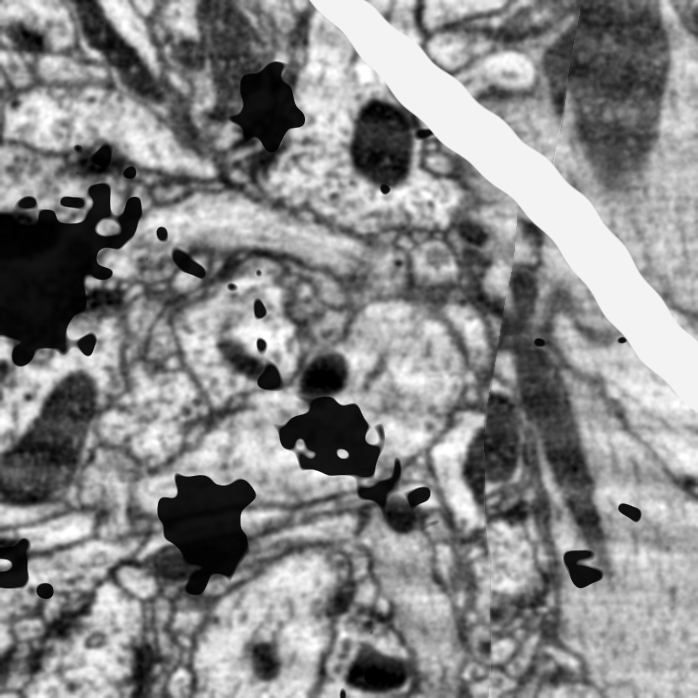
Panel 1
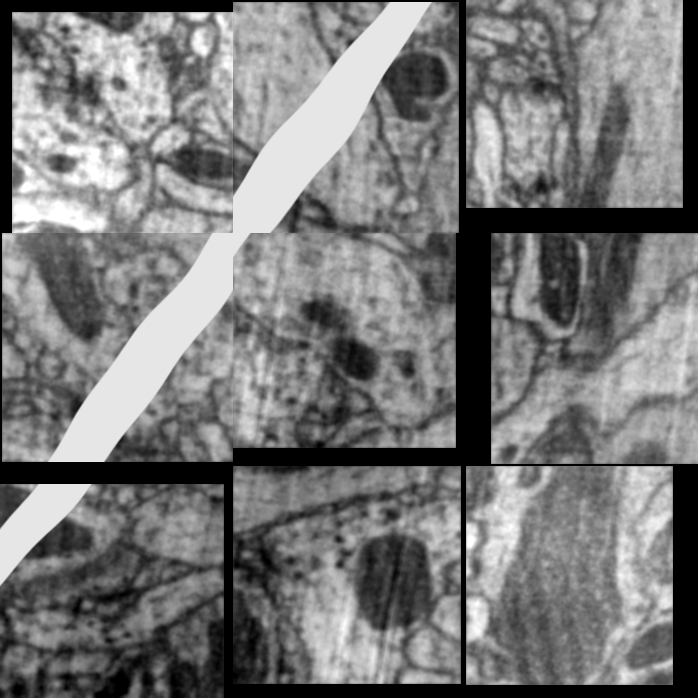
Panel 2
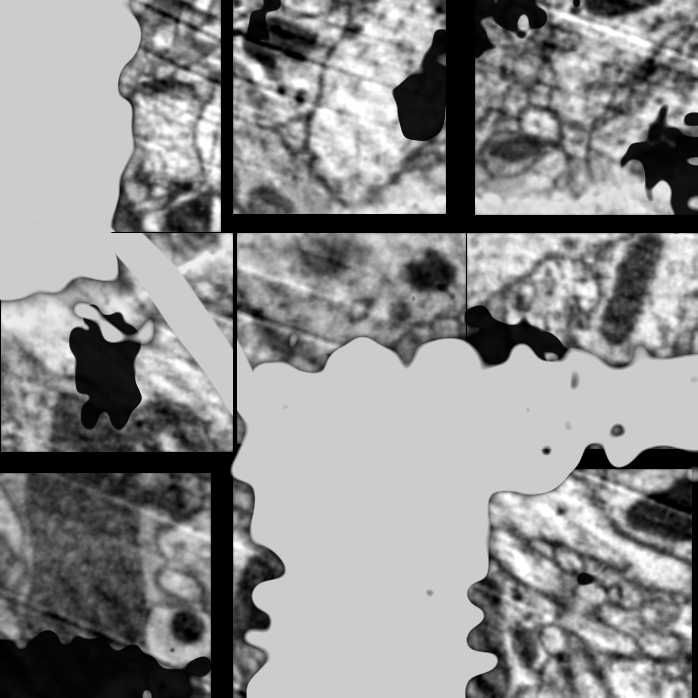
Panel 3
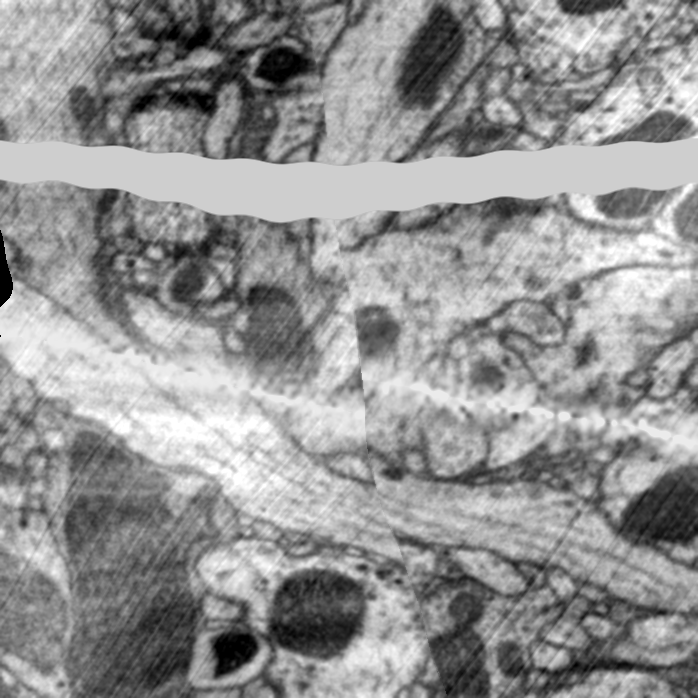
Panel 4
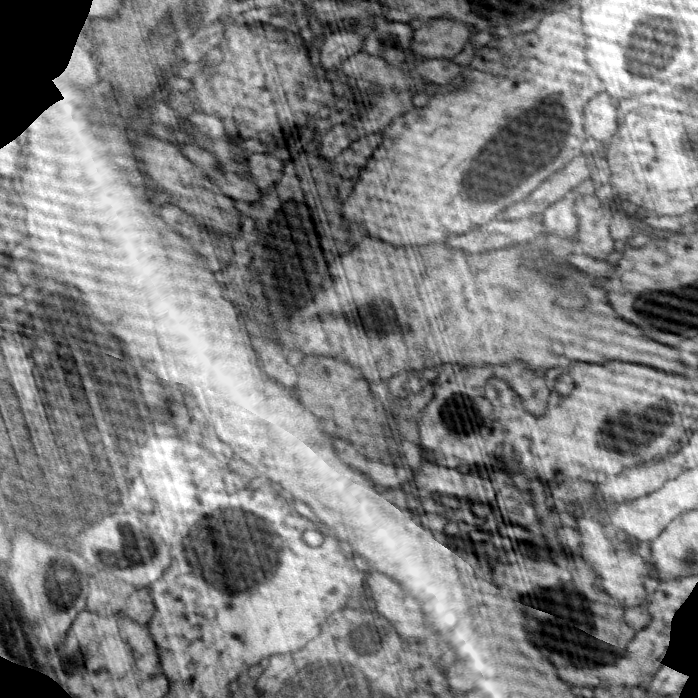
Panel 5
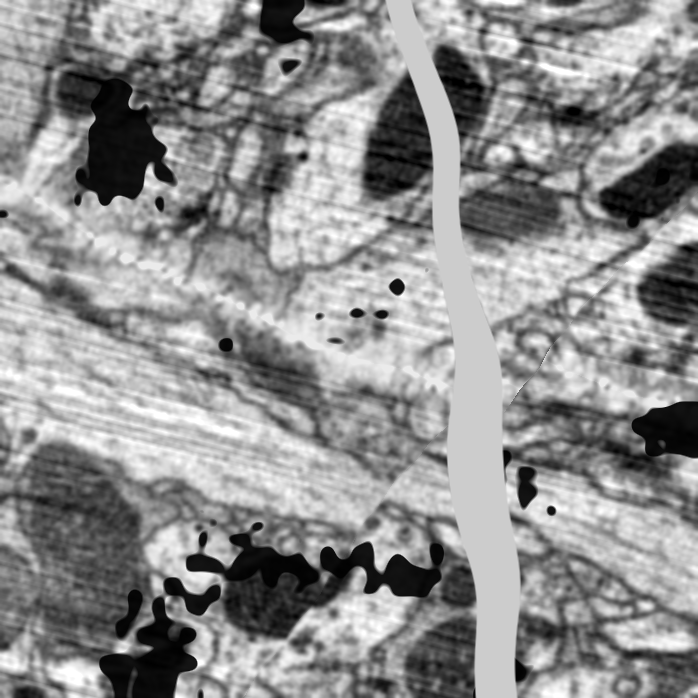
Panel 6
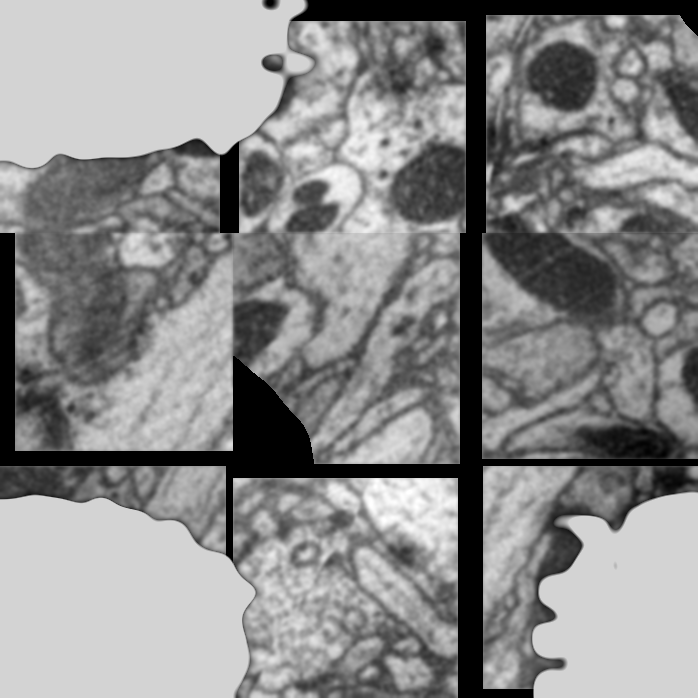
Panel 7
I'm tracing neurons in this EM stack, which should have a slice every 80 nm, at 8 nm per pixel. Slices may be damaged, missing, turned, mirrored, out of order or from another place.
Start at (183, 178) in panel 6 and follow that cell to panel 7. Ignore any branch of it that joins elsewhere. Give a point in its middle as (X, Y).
(284, 606)

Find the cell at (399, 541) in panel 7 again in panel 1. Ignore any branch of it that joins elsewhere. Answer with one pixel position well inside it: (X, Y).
(256, 663)

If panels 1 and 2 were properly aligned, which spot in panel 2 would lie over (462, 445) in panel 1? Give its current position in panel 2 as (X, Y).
(534, 317)

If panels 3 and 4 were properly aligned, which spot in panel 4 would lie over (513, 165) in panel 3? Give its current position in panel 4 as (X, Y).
(479, 149)

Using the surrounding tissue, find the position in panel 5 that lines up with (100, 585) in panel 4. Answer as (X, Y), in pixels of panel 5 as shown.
(55, 415)

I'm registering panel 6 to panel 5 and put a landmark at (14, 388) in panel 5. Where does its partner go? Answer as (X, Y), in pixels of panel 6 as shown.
(3, 546)

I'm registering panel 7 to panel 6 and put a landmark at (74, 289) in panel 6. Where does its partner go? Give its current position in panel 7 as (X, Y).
(406, 301)

